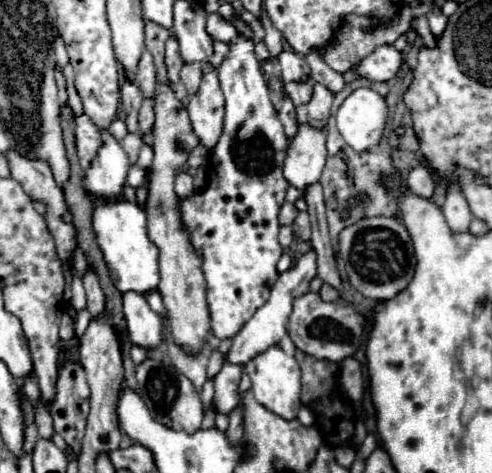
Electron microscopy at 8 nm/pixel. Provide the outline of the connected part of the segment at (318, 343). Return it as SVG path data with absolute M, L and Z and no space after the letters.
M306 293L294 301L294 309L288 319L288 335L300 351L316 359L330 359L334 363L340 363L344 357L354 355L354 351L362 343L364 317L342 301L324 303L318 293Z

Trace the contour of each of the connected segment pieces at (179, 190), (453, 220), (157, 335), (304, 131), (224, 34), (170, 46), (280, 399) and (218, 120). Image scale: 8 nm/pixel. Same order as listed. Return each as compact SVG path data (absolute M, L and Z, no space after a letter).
M184 169L182 171L178 171L176 173L176 181L174 181L174 187L176 187L176 195L180 195L180 197L186 197L186 195L190 195L192 191L194 191L194 187L192 187L192 175L190 173L186 173Z
M460 189L446 191L442 211L444 211L444 217L446 217L452 231L468 231L470 221L472 221L472 211L470 211L468 201Z
M124 293L124 319L130 341L142 347L156 347L162 339L162 317L154 313L142 293Z
M298 123L298 131L288 143L284 179L302 195L306 195L306 189L320 181L326 157L326 129L310 123Z
M210 13L206 15L206 31L212 39L216 41L230 41L230 37L234 37L234 29L230 29L230 23L220 17L218 13Z
M168 39L166 43L166 71L168 71L168 79L172 85L180 83L180 67L182 67L182 57L178 53L178 45L174 39Z
M272 345L266 351L258 353L254 359L250 359L244 365L244 371L252 381L252 393L258 403L278 413L280 417L286 417L286 419L296 417L300 409L300 367L292 355L286 355L278 345Z
M208 67L202 71L200 87L194 95L190 95L188 103L188 115L194 127L194 133L198 135L200 143L208 149L214 147L214 141L218 141L222 133L222 121L225 114L225 99L218 81L218 71Z

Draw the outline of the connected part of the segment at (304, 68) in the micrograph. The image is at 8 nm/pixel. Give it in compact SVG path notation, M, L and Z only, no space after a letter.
M282 51L278 55L280 73L284 81L308 81L310 79L310 67L304 61L302 55L296 51Z

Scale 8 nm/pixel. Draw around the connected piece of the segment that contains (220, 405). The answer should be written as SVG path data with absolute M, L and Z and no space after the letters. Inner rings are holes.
M224 361L222 369L214 377L214 391L216 391L214 405L216 405L216 411L230 413L234 409L234 405L238 405L238 401L242 399L240 393L238 393L240 375L242 375L242 365Z

